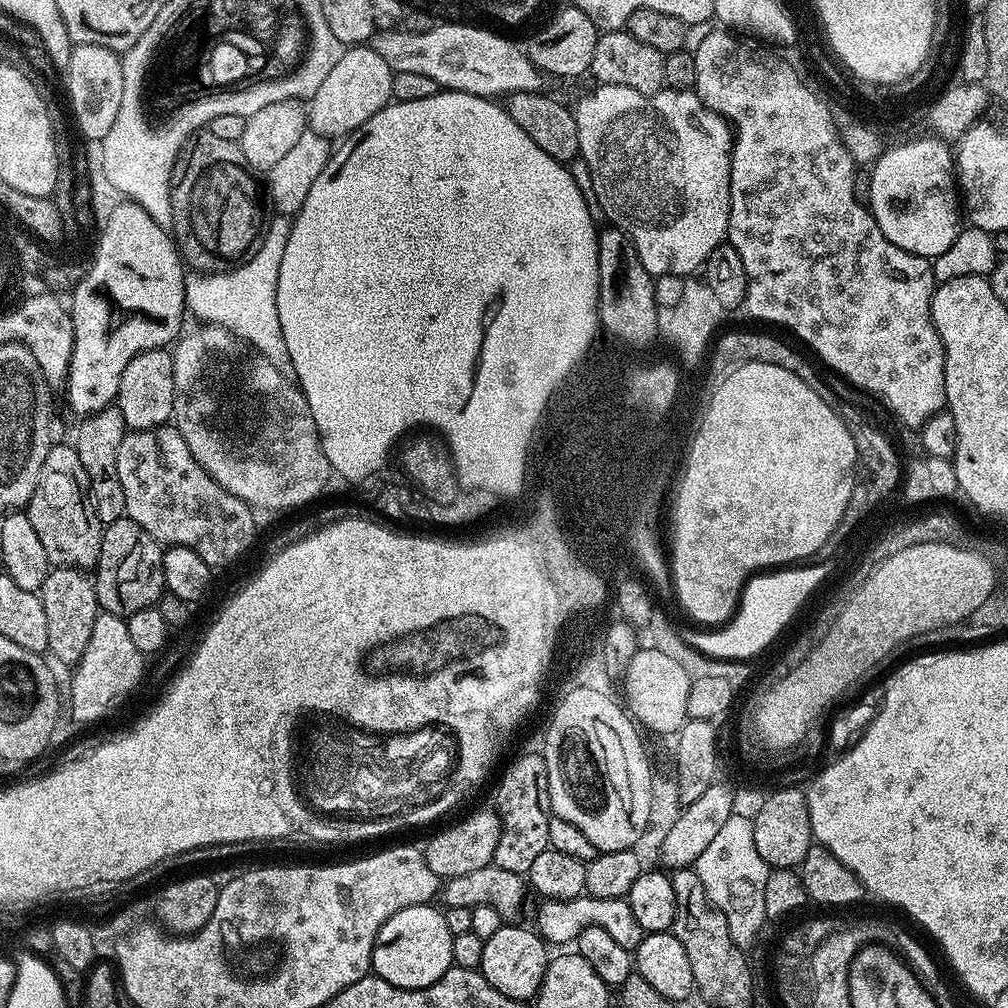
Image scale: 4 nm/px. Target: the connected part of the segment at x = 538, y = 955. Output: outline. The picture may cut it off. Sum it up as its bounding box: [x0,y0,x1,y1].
[479,922,550,1001]

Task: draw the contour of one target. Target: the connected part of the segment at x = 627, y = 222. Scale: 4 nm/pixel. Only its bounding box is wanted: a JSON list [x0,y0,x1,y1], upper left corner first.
[574,84,733,278]

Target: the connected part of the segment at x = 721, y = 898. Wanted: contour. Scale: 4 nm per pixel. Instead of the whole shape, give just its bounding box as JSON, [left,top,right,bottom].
[694,812,771,950]

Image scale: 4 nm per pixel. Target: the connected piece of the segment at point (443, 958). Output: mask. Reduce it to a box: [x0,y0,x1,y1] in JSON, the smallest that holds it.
[372,903,453,988]

